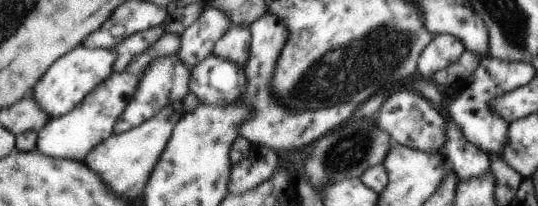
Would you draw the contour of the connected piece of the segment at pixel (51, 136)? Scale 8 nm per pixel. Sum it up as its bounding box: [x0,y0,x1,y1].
[37,32,182,161]

